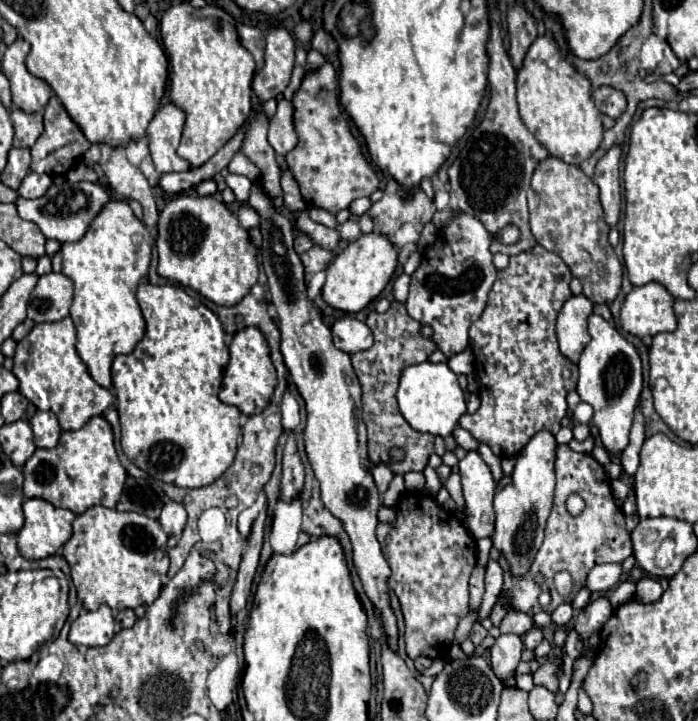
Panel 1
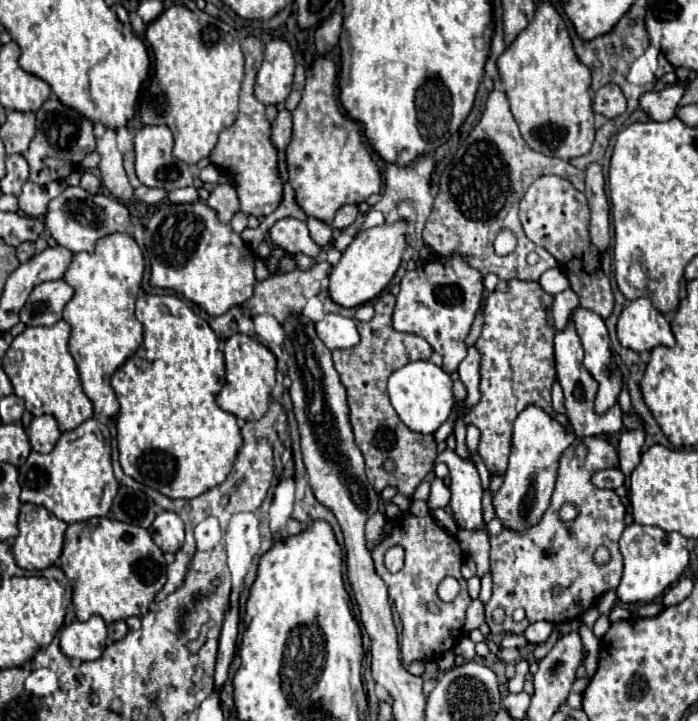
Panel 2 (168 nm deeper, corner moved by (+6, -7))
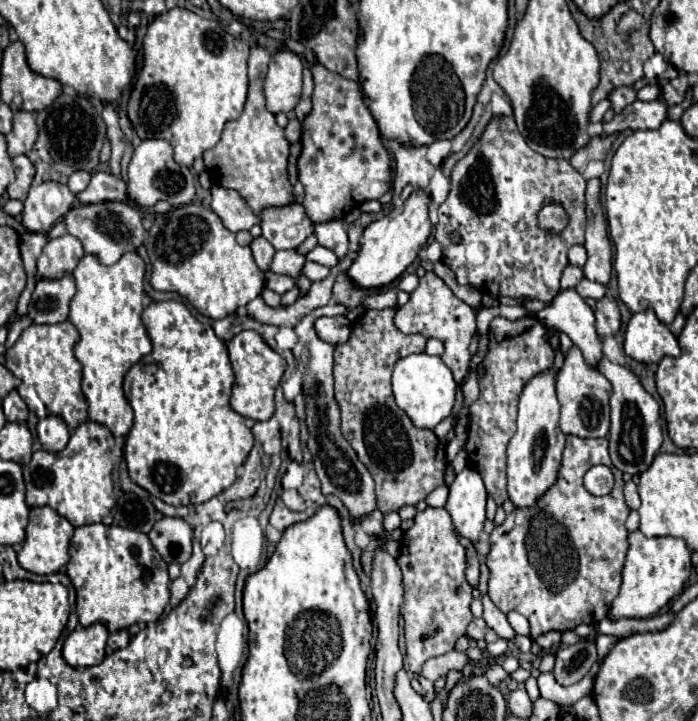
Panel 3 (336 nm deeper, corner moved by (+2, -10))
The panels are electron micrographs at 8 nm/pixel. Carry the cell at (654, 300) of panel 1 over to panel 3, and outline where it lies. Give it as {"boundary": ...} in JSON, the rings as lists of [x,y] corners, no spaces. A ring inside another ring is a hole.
{"boundary":[[[648,308],[632,314],[624,332],[624,352],[638,362],[650,364],[660,362],[662,356],[678,358],[680,346],[668,326],[662,324]]]}

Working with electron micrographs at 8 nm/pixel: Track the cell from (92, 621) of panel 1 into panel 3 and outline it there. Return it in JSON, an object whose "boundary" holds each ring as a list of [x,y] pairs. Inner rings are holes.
{"boundary":[[[92,624],[82,630],[74,630],[62,648],[64,660],[74,668],[96,666],[106,656],[106,640],[108,630],[102,624]]]}

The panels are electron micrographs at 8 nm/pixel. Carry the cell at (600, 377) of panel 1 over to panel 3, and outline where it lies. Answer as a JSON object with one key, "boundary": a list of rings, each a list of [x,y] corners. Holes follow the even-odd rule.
{"boundary":[[[562,290],[552,306],[540,310],[536,318],[544,326],[554,326],[558,332],[570,336],[570,340],[582,350],[588,366],[598,368],[602,360],[602,338],[596,332],[596,318],[592,308],[576,294],[576,290]]]}

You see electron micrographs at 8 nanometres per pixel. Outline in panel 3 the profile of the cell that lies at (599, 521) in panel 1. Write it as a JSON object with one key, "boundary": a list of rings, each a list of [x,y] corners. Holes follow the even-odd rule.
{"boundary":[[[568,436],[560,474],[550,492],[546,492],[546,496],[542,496],[542,500],[538,500],[534,508],[512,508],[512,512],[506,514],[506,520],[492,530],[490,552],[486,556],[486,564],[490,568],[488,596],[494,602],[494,606],[500,608],[504,614],[516,610],[522,616],[526,616],[530,622],[532,638],[538,638],[540,634],[546,634],[550,630],[566,632],[574,630],[578,624],[596,624],[608,616],[610,604],[618,594],[622,582],[622,560],[626,556],[628,530],[624,522],[630,508],[626,506],[622,488],[622,472],[614,468],[608,456],[606,438],[588,440]],[[596,464],[606,464],[616,476],[614,490],[602,498],[586,492],[582,484],[582,476],[586,474],[586,470]]]}

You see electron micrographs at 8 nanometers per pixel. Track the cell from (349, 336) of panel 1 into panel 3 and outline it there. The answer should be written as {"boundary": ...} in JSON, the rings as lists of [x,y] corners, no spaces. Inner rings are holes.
{"boundary":[[[332,316],[332,318],[318,318],[314,322],[316,334],[320,340],[336,346],[336,344],[344,344],[348,342],[352,328],[346,316]]]}

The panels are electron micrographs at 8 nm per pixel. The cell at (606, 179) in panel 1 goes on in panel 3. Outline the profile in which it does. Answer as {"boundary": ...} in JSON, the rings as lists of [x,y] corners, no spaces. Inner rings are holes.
{"boundary":[[[590,178],[588,180],[588,188],[586,188],[586,252],[588,252],[588,262],[584,264],[584,276],[588,280],[600,282],[600,284],[608,284],[610,276],[612,276],[612,244],[608,238],[608,222],[604,216],[604,208],[600,204],[600,178]]]}

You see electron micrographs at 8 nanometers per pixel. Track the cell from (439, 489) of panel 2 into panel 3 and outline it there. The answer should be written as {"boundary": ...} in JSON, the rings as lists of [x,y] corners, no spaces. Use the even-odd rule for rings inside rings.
{"boundary":[[[394,308],[386,310],[366,310],[358,324],[352,324],[352,336],[346,344],[338,344],[334,352],[334,380],[336,380],[336,400],[342,412],[342,434],[356,450],[362,464],[368,468],[376,482],[376,500],[380,512],[394,512],[406,504],[416,506],[420,500],[444,484],[444,470],[446,470],[446,452],[440,440],[432,430],[420,430],[412,424],[412,420],[396,406],[392,392],[392,368],[400,358],[410,354],[420,354],[426,350],[426,338],[412,334],[402,334],[394,322]]]}

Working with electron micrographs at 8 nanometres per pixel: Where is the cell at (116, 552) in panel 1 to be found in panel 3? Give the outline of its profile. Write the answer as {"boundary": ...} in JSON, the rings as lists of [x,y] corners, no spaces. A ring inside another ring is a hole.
{"boundary":[[[104,524],[76,528],[66,574],[76,588],[76,612],[80,624],[86,628],[100,622],[108,632],[116,632],[136,622],[158,620],[170,600],[166,562],[158,556],[150,538],[132,528]]]}

